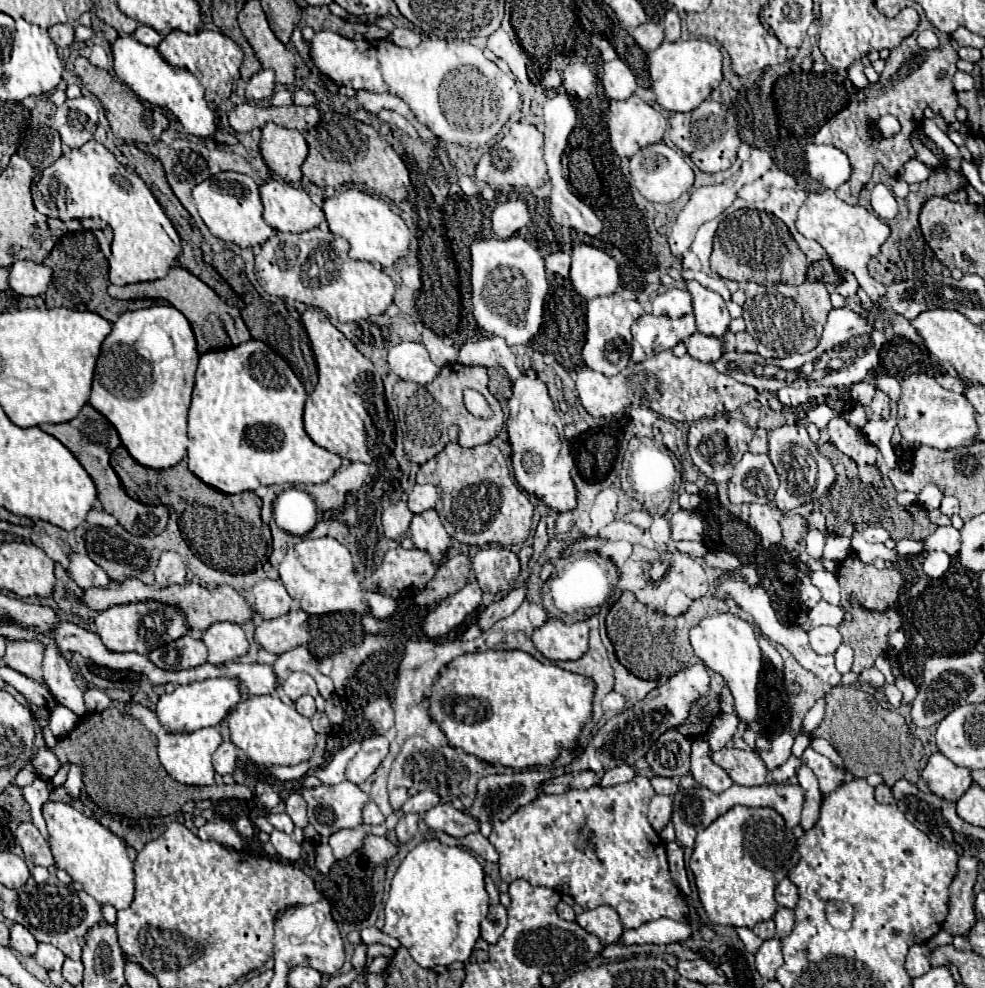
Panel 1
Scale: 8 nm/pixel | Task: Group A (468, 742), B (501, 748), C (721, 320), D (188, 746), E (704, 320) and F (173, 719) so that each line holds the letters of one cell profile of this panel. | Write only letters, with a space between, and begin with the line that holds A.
A B
C E
D
F

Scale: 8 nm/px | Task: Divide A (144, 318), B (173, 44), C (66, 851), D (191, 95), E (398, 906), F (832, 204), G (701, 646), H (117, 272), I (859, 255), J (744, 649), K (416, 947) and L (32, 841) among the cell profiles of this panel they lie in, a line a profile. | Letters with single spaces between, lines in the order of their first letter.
A
B
C
D
E K
F I
G J
H
L

